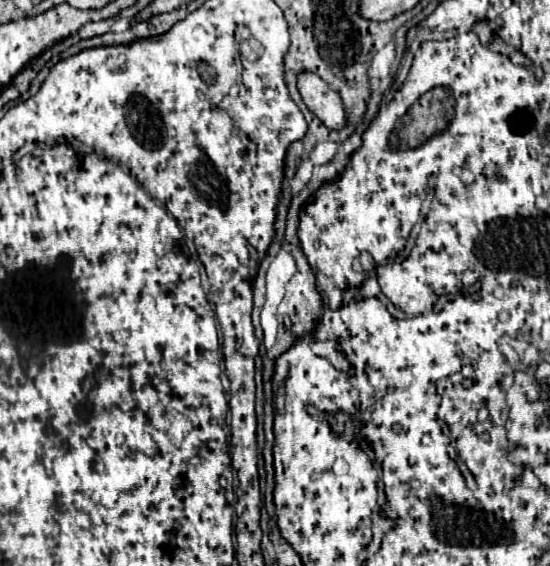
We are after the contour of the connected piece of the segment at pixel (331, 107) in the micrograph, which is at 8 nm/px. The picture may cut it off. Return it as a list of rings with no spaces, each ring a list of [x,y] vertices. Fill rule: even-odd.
[[[301,74],[299,76],[299,92],[305,106],[331,130],[341,130],[347,124],[347,108],[343,108],[341,96],[329,88],[319,76],[315,74]]]

